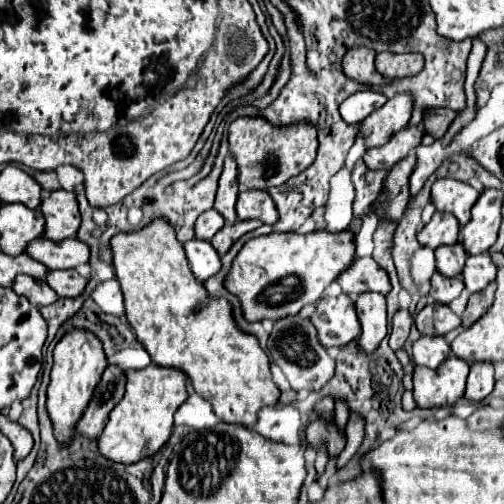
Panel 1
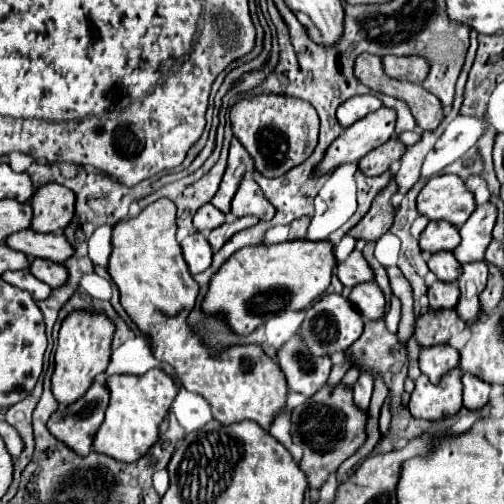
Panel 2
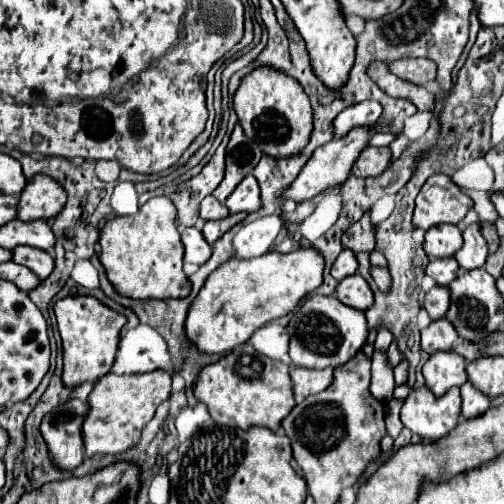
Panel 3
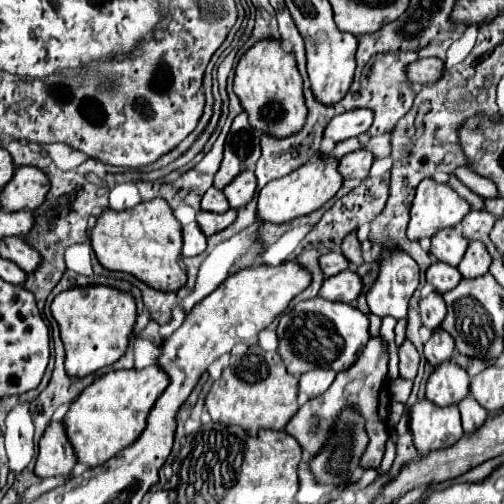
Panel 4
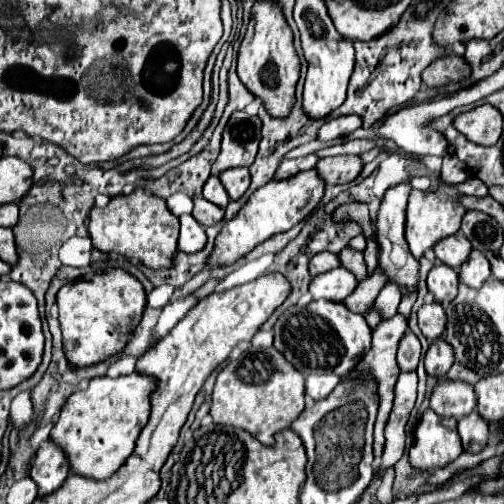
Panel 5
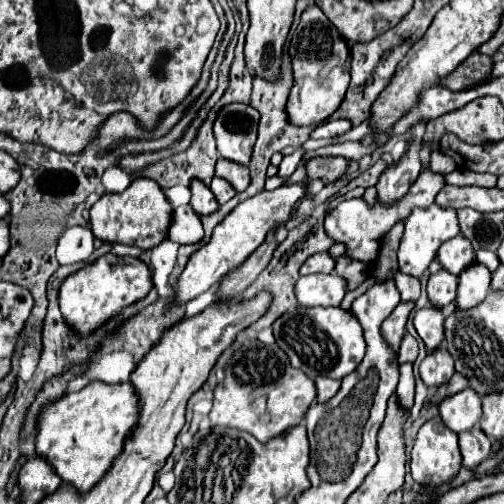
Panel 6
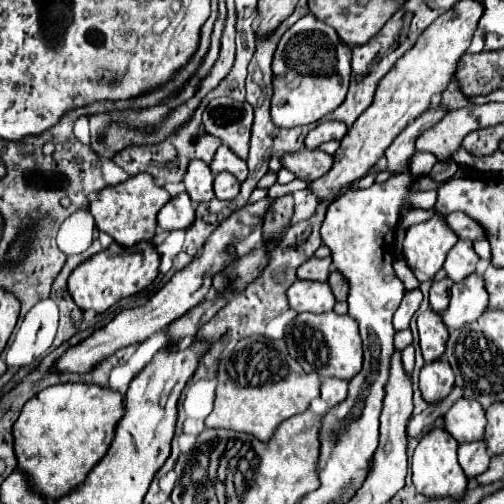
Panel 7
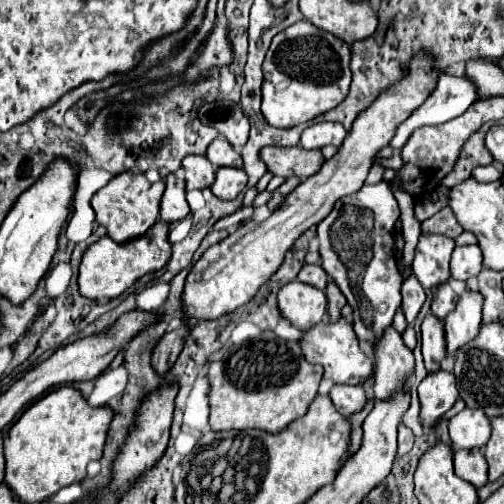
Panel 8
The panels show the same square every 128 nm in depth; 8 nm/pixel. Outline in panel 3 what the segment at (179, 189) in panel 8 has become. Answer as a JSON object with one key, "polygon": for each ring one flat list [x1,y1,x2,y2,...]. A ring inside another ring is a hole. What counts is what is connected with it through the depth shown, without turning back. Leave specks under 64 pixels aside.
{"polygon":[[186,228,182,232,182,244,184,244,184,262,190,262,190,264,204,264,210,254,212,254,212,246,204,240,202,232,198,228]]}

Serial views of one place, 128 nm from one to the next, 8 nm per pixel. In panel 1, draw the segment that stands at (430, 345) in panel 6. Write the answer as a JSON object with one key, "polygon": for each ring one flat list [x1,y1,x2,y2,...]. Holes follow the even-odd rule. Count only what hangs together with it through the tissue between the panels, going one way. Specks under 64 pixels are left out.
{"polygon":[[434,272,434,276,432,276,432,288,430,288,428,296,430,296,434,302,450,304,454,298,460,296,462,290,464,290,462,280,458,280,458,278,444,278,442,274]]}

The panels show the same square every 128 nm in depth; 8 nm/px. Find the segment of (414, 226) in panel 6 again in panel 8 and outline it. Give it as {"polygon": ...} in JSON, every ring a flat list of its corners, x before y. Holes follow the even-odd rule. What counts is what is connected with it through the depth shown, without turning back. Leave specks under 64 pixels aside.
{"polygon":[[420,236,416,246,416,256,412,262,412,272,420,284,428,290,436,290,440,284,450,280,450,254,454,250,454,240,446,236]]}

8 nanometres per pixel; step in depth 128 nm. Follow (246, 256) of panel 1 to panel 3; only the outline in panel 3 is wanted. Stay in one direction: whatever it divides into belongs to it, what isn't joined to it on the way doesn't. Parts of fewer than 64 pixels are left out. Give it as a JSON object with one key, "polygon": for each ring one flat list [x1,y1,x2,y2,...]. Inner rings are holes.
{"polygon":[[300,248,290,254,268,252,252,260,228,260,214,270,194,298,186,318,186,338,198,352,224,354,244,344,264,324,286,316,300,298,322,284,324,258,314,248]]}

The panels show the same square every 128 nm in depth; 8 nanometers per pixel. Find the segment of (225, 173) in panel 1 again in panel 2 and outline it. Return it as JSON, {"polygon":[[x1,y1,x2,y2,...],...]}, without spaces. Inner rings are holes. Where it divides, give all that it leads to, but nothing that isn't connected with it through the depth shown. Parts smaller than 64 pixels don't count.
{"polygon":[[232,138,230,144,230,156,228,156,228,168,226,174,222,178,220,190,216,192,216,196,212,198,212,204,216,208,220,208,224,214,230,212,230,200,238,190,238,184,242,180,242,176,252,168,252,156,248,156,248,150,244,150,244,146]]}

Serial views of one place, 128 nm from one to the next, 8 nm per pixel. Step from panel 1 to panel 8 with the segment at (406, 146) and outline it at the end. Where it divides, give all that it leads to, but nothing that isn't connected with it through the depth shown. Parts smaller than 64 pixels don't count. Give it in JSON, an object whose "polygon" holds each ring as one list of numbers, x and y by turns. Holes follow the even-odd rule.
{"polygon":[[264,146,260,150,260,158,264,160,268,172,282,178,288,178,288,176,308,178,316,174,324,164,320,150,304,150,300,146,294,146,294,148]]}

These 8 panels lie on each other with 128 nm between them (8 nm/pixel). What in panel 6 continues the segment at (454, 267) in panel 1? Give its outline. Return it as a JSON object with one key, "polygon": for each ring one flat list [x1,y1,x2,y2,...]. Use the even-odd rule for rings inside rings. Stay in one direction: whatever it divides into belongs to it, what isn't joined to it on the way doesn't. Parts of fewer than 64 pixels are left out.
{"polygon":[[444,268,438,274,432,274,428,280,428,298,432,306,444,308,452,304,456,296,456,284,458,284,458,276,446,272]]}

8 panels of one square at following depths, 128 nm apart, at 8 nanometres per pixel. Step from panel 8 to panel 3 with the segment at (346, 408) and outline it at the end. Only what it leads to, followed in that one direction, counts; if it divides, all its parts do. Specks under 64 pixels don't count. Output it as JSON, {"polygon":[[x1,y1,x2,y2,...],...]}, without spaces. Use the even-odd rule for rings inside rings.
{"polygon":[[290,366,290,376,294,384,294,394,298,396,310,396,316,392,322,392,332,384,332,368,306,370,306,368]]}

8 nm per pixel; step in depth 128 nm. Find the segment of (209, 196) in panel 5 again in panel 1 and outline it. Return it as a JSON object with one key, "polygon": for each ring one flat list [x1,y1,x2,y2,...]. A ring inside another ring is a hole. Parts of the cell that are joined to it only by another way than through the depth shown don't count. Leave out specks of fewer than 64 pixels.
{"polygon":[[206,210,196,220,196,238,210,240,222,226,224,226,224,218,216,210]]}

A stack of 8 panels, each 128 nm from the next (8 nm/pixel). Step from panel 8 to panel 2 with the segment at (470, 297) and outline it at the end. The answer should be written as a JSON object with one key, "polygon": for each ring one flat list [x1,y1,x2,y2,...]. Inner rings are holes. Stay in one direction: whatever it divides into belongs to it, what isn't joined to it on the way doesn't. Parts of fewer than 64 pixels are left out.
{"polygon":[[490,202,476,206,472,216,460,228,462,242,454,250,454,256,460,264,484,260,484,252,492,240,494,222,496,222,496,208]]}

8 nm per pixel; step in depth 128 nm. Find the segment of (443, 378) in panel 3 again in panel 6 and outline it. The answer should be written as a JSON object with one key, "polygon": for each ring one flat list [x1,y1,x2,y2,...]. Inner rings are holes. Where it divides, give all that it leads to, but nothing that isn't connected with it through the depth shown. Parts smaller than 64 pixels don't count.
{"polygon":[[466,388,466,390,446,398,444,402,440,402,438,410,440,410,444,424,456,434,476,428,480,422,480,416,482,416,480,396,472,388]]}

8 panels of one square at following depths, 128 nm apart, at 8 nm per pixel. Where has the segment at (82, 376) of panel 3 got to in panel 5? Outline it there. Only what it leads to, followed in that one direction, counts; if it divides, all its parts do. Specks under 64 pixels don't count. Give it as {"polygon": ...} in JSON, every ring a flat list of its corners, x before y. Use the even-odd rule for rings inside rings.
{"polygon":[[110,268,96,272,90,278,80,278,58,292,58,310,60,310,60,328,64,334,64,352,66,358,84,368,96,364,112,354,118,354,126,336,138,326,140,316,146,308,146,292,136,276,122,268]]}

